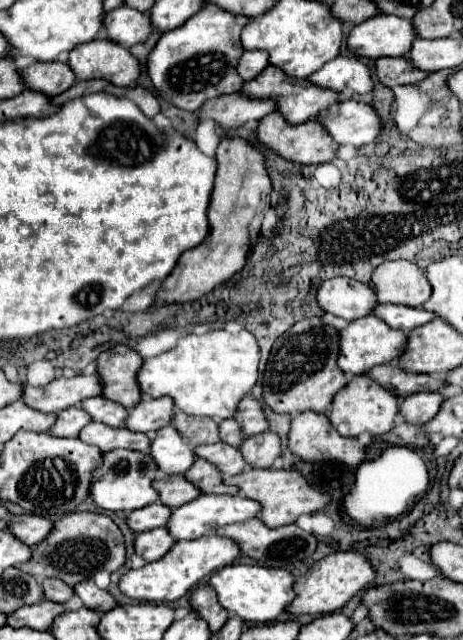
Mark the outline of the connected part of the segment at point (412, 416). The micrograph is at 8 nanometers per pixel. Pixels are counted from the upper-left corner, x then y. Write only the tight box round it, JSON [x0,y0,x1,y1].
[401,393,443,425]

